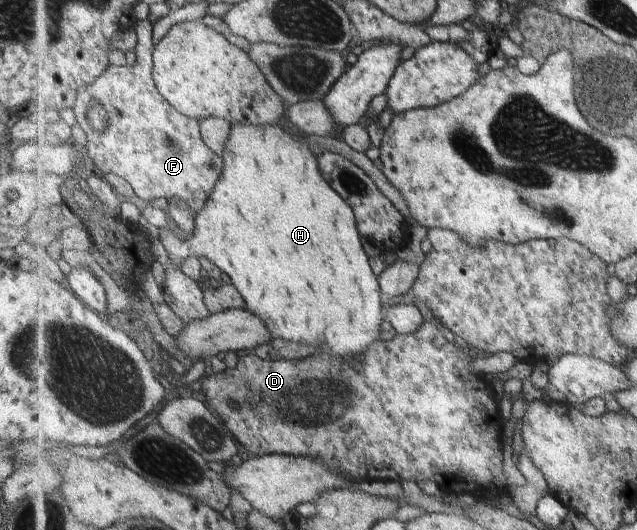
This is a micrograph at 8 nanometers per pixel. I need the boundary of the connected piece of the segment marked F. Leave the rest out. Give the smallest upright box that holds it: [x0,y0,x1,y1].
[68,19,224,213]

